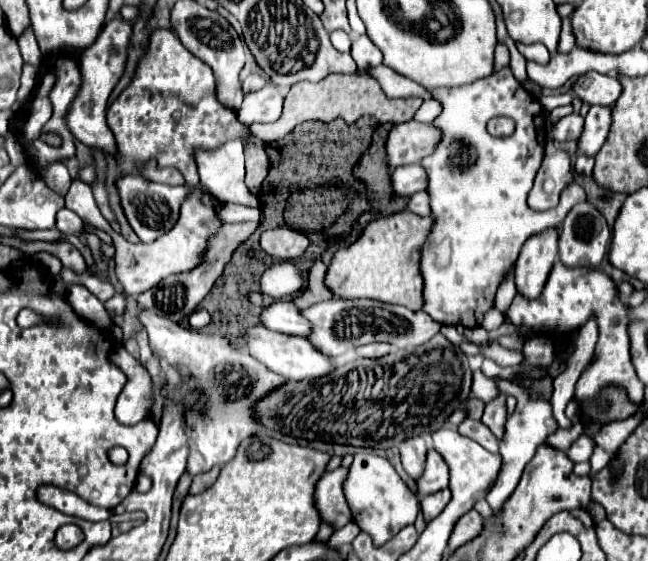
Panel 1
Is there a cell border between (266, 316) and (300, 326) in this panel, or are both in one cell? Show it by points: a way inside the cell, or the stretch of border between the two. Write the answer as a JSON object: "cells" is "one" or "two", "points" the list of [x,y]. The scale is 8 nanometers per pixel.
{"cells":"one","points":[[283,324]]}

